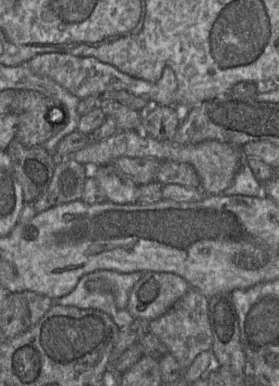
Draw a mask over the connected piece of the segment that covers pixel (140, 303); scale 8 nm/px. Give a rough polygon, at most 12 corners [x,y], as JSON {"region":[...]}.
{"region":[[145,272],[126,309],[134,319],[165,314],[189,288],[174,273]]}

